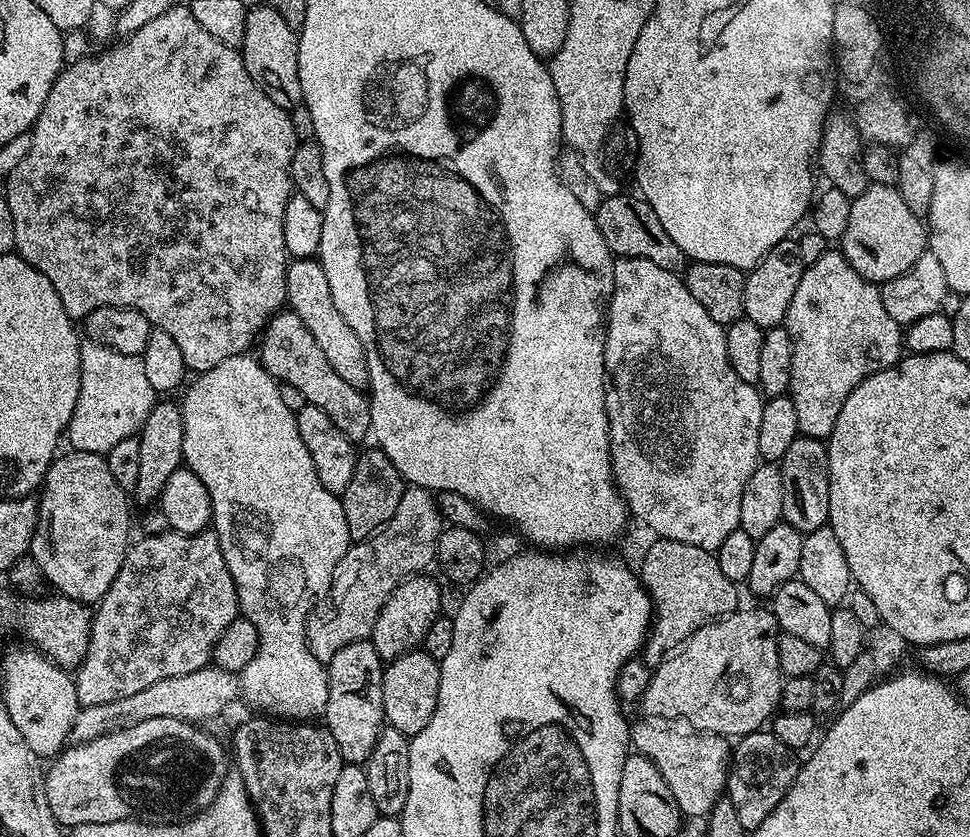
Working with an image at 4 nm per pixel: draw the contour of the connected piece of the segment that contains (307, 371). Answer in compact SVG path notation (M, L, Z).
M281 310L268 321L258 341L258 359L260 365L266 369L280 384L295 386L310 404L318 406L346 434L346 438L359 442L363 436L367 437L372 431L370 418L370 400L361 389L349 384L337 374L326 354L314 342L314 334L306 330L302 318L290 310Z

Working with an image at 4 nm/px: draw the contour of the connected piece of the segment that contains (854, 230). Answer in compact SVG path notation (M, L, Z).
M869 183L868 189L853 199L850 222L846 226L846 234L842 234L838 241L838 248L846 262L850 262L850 266L862 274L862 278L879 286L911 272L914 262L918 262L928 248L928 233L925 221L906 207L896 187Z

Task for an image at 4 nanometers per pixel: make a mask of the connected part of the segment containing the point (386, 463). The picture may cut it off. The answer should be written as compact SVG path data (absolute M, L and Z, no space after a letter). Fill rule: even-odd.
M375 446L361 451L356 458L354 475L350 477L350 486L342 494L346 510L346 530L350 530L353 542L367 540L375 532L380 531L390 518L394 518L394 510L398 510L398 502L402 502L402 494L406 481L400 471L386 458L386 454Z

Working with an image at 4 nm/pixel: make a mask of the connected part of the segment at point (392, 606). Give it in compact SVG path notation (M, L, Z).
M428 574L409 576L392 591L390 598L386 598L378 614L370 637L374 650L378 650L380 659L385 662L396 660L407 652L417 651L423 645L426 630L430 630L430 626L441 612L439 586L428 577Z

